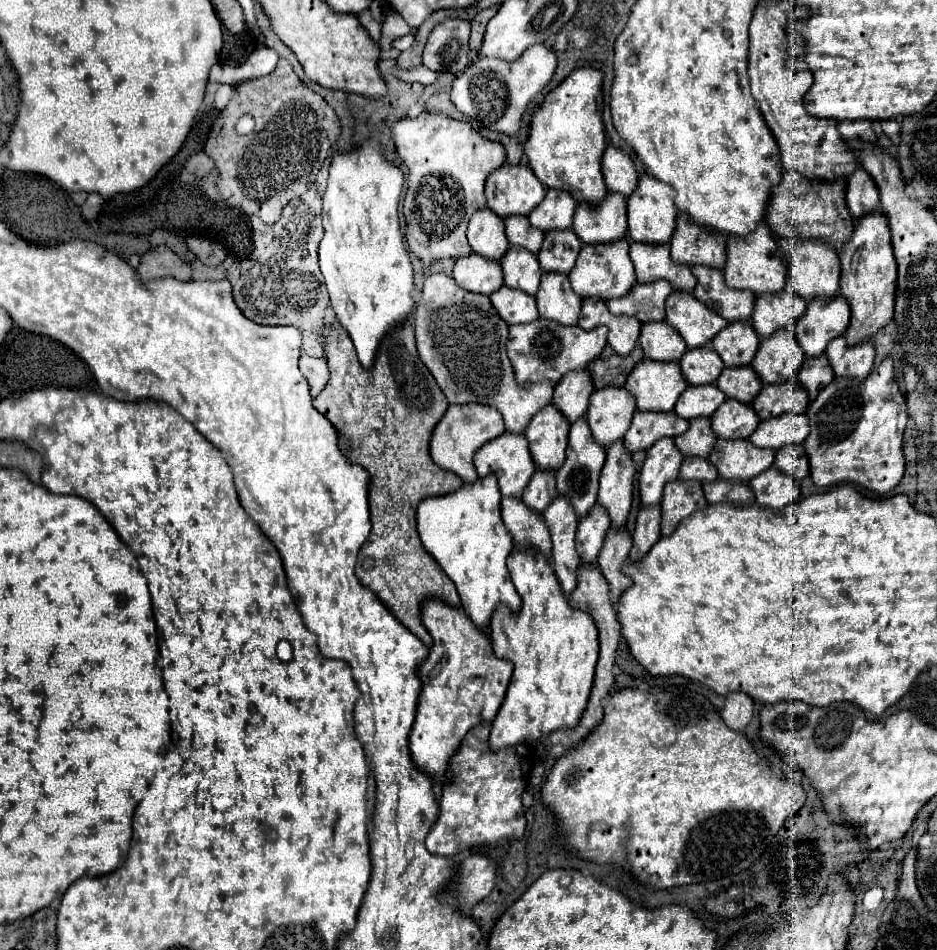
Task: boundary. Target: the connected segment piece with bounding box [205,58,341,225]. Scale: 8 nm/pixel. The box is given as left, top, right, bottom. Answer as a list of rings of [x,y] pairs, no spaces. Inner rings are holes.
[[[280,58],[275,70],[267,77],[237,85],[237,95],[219,113],[215,125],[211,127],[205,153],[215,159],[219,171],[217,187],[223,193],[227,205],[241,209],[245,215],[259,215],[263,223],[271,225],[281,217],[283,207],[285,209],[291,199],[301,197],[313,185],[325,157],[329,155],[331,143],[335,137],[339,137],[339,133],[341,125],[333,107],[313,89],[303,85],[289,62]],[[245,113],[255,117],[255,137],[239,137],[235,131],[237,119]]]

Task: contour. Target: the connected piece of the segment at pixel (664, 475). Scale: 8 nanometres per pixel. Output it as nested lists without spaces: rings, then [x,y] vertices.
[[[673,437],[659,439],[649,451],[639,475],[639,493],[643,507],[657,505],[663,497],[663,487],[679,477],[683,455],[675,449]]]

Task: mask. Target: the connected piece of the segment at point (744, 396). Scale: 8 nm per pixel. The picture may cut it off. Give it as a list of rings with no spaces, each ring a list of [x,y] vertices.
[[[751,365],[747,369],[723,369],[723,373],[717,379],[717,387],[727,395],[743,403],[751,403],[753,397],[761,391],[763,383],[759,381],[759,375],[751,371]]]

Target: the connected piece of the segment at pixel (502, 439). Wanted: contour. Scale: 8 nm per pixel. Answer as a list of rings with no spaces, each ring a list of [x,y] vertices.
[[[501,433],[495,441],[487,441],[487,445],[483,445],[475,453],[473,463],[475,463],[475,469],[477,469],[479,477],[485,477],[493,471],[497,475],[501,493],[511,495],[511,497],[521,497],[523,495],[523,489],[527,487],[531,475],[537,469],[533,457],[529,453],[529,443],[527,443],[523,433]]]

